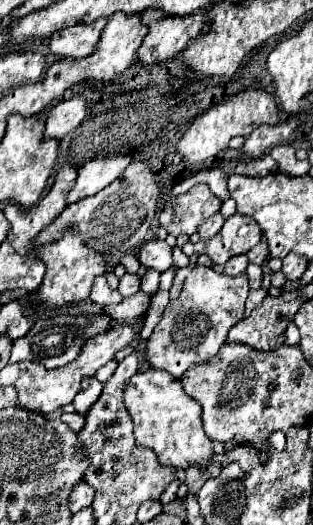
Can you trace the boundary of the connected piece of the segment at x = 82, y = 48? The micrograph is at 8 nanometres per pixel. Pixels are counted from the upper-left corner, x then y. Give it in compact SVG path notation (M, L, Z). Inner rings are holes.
M97 19L93 23L77 23L71 27L63 27L47 39L49 51L57 57L81 59L95 49L95 43L99 41L105 23L107 19Z

